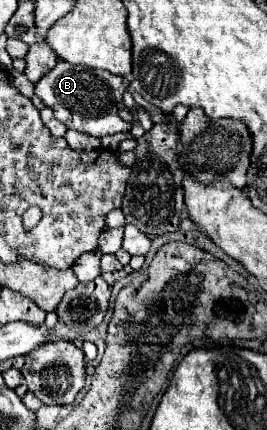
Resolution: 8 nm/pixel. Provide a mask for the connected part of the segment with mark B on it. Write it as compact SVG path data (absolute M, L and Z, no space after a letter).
M58 61L50 73L46 73L40 83L36 83L36 95L54 111L54 115L68 127L86 135L104 137L120 131L130 131L134 123L126 123L118 117L118 105L122 93L128 89L130 81L126 77L112 75L100 69L88 69L82 65L68 65Z

